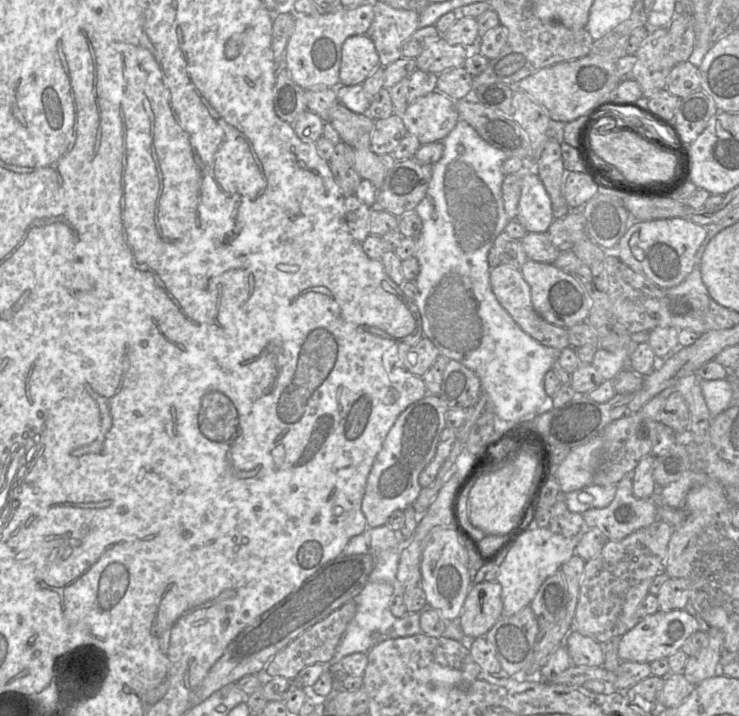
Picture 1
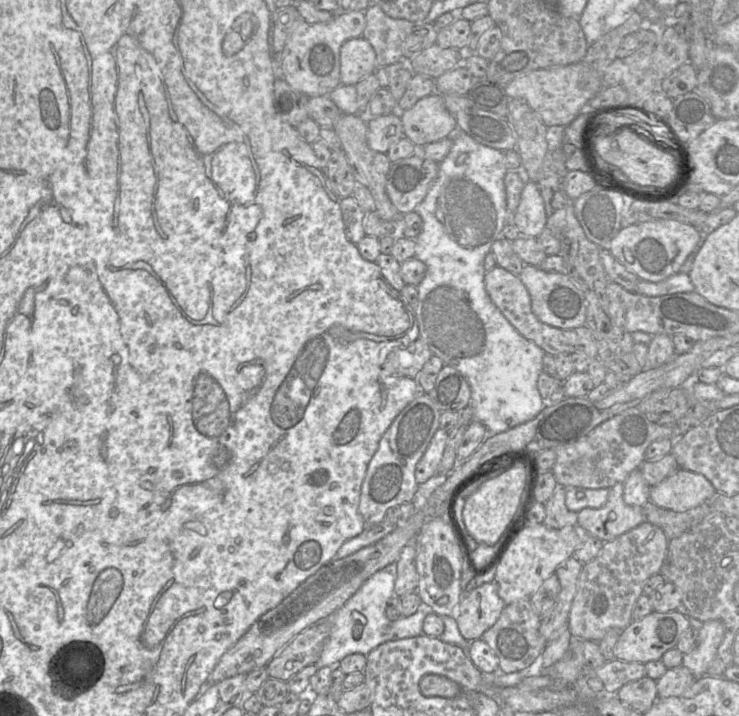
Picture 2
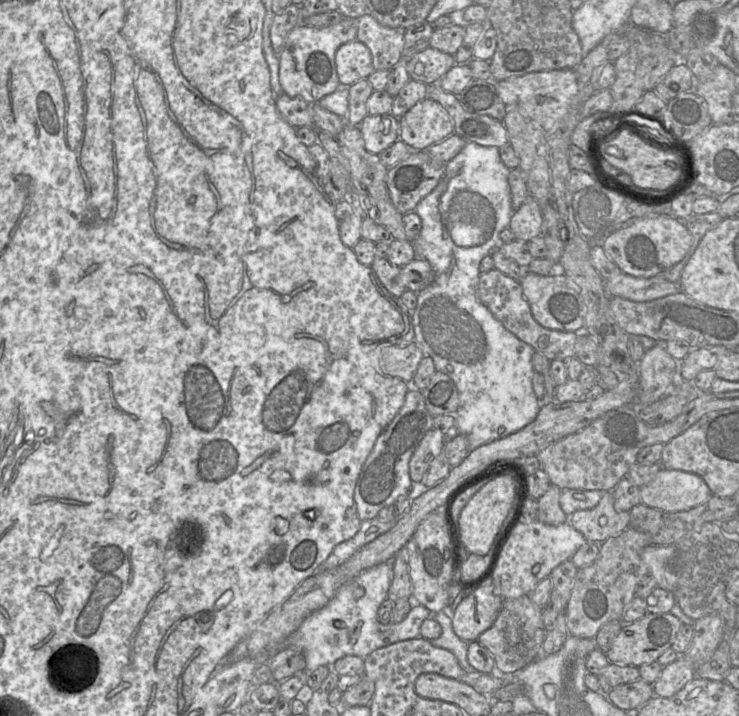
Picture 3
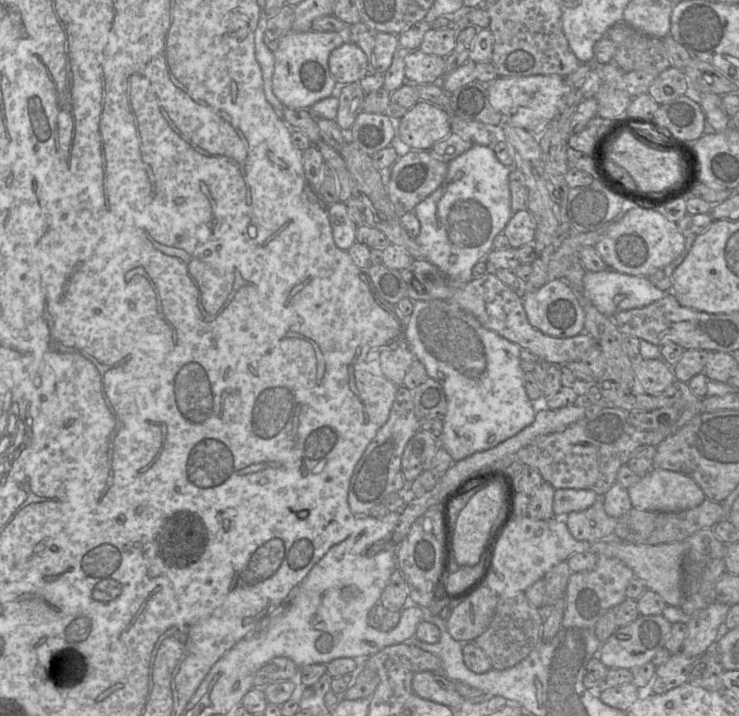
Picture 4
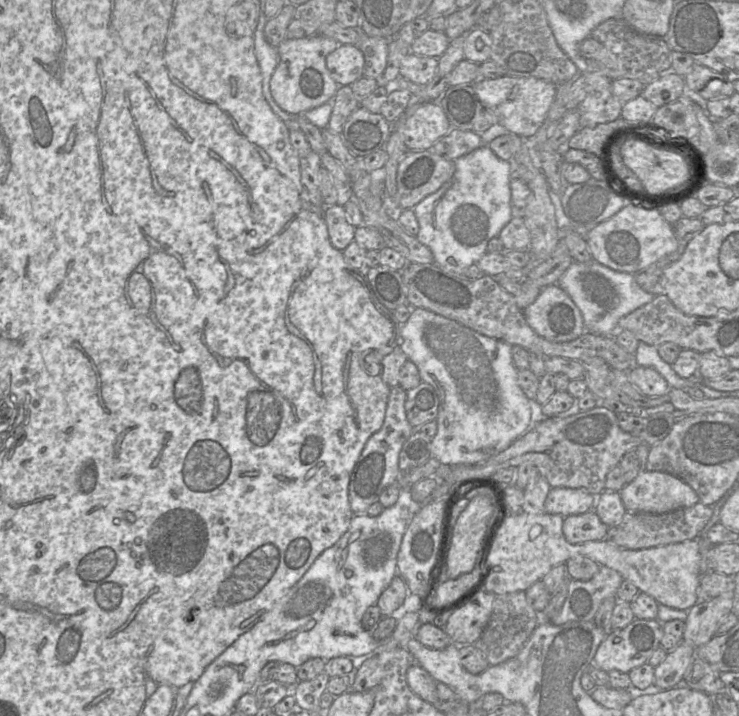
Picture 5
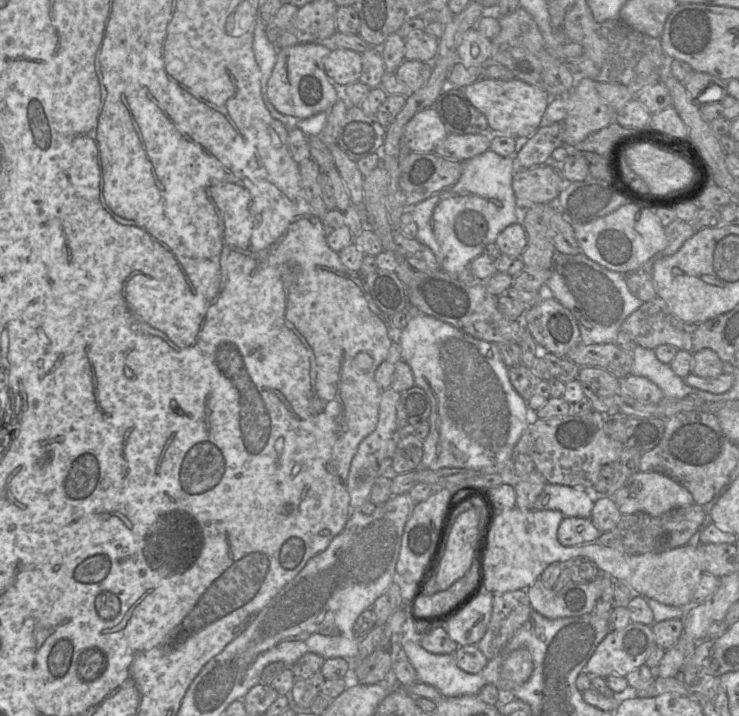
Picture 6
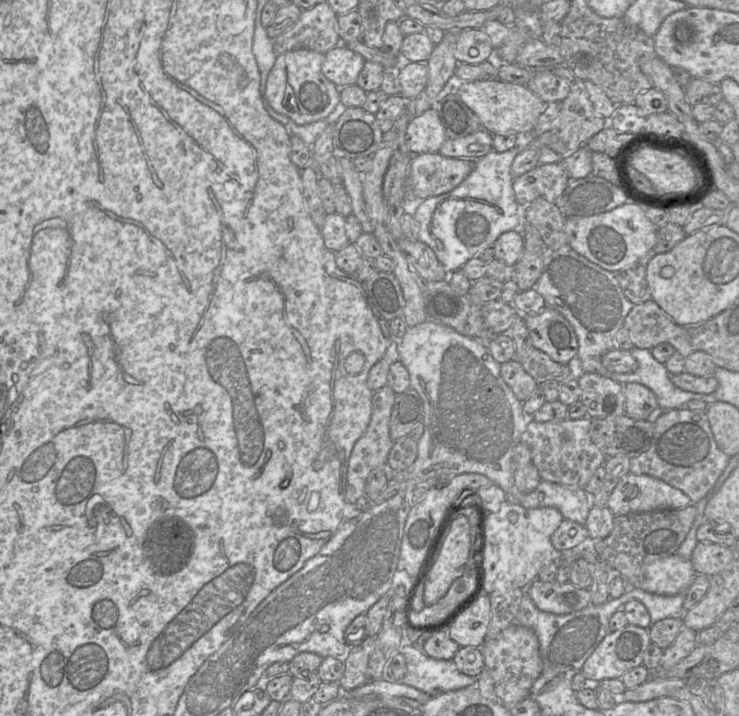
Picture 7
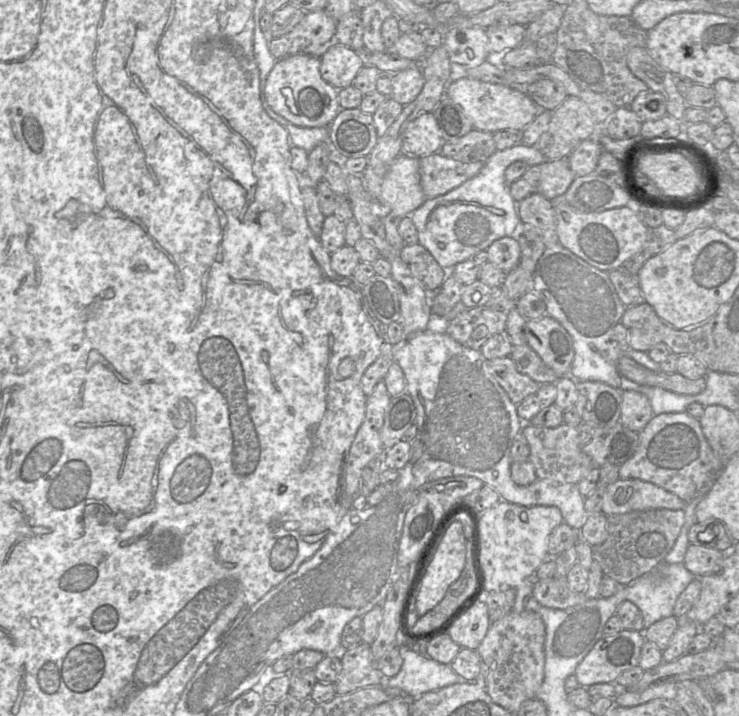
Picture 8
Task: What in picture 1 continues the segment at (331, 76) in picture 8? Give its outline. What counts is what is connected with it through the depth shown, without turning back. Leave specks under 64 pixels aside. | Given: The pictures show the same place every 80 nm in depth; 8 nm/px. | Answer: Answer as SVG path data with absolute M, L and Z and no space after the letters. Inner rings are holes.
M350 36L342 46L340 85L362 84L379 66L379 55L369 36Z

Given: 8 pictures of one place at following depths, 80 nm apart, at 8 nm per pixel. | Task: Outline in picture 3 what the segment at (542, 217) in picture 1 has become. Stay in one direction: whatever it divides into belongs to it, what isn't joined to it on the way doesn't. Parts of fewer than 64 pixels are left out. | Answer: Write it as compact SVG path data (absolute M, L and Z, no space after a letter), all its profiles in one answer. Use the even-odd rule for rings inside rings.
M528 195L520 208L513 212L508 228L516 239L527 242L540 235L542 221L539 204Z

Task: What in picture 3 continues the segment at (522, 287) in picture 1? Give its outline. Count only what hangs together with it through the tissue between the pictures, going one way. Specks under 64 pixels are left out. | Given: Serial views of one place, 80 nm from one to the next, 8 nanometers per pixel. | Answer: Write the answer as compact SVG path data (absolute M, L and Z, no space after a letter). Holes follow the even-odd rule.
M493 268L480 274L477 298L507 330L532 346L536 352L543 354L550 361L564 360L575 356L575 345L581 331L563 332L541 326L532 316L530 305L523 294L520 282Z

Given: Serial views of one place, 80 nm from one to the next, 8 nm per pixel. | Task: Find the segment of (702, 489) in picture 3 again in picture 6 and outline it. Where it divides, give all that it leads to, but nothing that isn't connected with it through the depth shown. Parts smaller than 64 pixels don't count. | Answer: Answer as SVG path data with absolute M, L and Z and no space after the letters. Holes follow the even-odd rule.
M658 472L633 474L615 492L613 500L622 515L643 512L659 516L695 503L685 487Z

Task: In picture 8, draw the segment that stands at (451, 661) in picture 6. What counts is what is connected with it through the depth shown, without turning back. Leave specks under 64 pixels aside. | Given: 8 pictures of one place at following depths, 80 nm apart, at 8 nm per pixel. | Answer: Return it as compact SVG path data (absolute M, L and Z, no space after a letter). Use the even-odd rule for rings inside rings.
M404 646L399 647L399 652L403 659L402 667L394 677L382 675L381 688L399 688L410 698L418 698L424 693L466 681L448 664L434 661Z

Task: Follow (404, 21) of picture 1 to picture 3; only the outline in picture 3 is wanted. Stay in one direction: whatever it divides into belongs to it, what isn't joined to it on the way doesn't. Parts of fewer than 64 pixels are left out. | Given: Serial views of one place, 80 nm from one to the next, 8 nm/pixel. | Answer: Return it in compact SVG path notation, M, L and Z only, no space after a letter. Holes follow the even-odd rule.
M368 13L357 19L356 39L369 48L375 70L390 70L401 59L405 30L384 26Z

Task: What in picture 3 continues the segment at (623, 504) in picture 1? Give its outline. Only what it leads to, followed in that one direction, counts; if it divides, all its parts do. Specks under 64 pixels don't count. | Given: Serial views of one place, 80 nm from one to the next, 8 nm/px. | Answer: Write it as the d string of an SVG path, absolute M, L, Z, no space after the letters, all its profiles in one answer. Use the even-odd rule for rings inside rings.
M607 491L595 507L576 511L569 516L569 523L587 541L601 544L607 538L617 536L629 527L630 512L616 511L613 493Z

